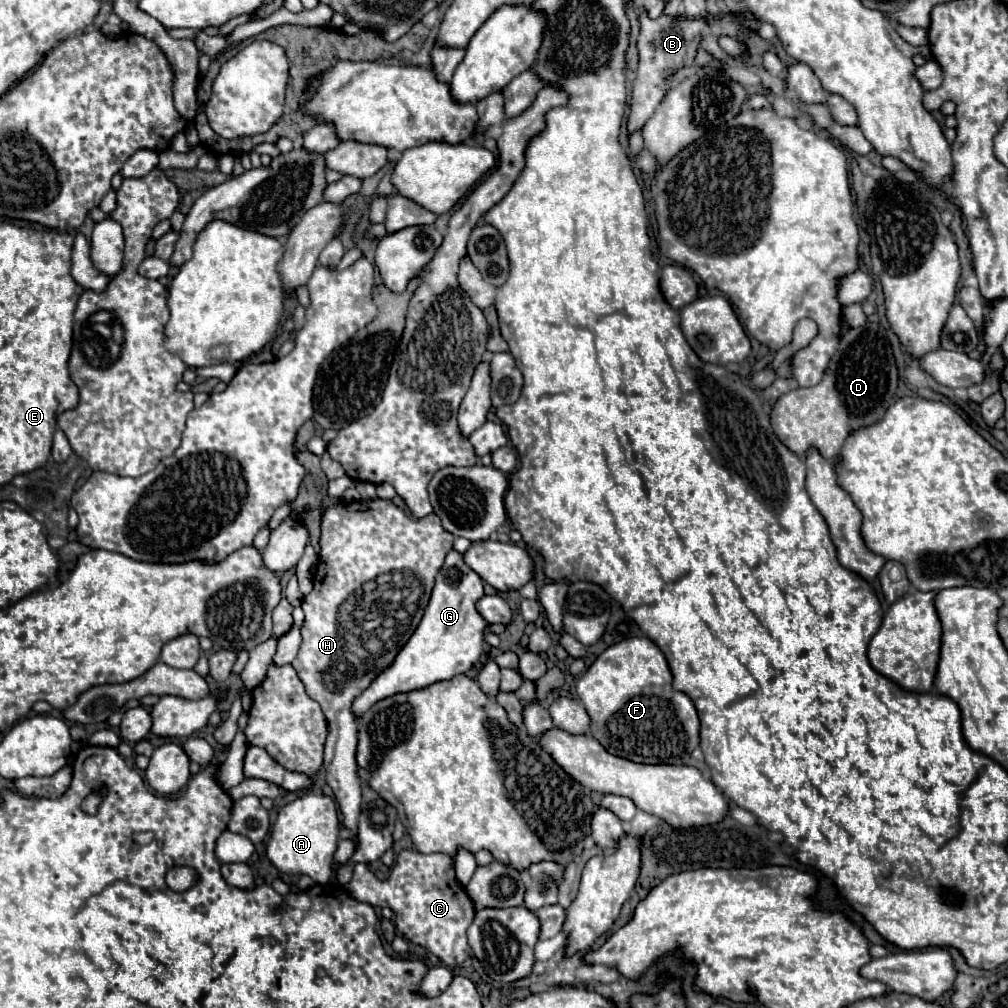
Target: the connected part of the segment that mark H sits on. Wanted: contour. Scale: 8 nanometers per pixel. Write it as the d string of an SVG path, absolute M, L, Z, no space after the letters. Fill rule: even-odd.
M392 499L354 501L328 507L320 527L320 561L314 571L314 591L302 599L306 619L302 627L302 645L292 667L306 685L306 693L322 705L328 719L330 733L324 747L326 781L336 795L344 825L356 833L362 795L354 757L358 717L352 713L352 703L394 663L400 649L416 631L428 607L434 577L442 567L446 553L452 549L454 535L442 527L436 513L414 519ZM394 571L400 571L402 575L400 585L388 581L386 593L356 595L366 581L374 581L376 577Z

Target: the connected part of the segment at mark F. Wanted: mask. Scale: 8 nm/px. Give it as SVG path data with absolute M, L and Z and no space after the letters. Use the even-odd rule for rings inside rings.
M628 637L616 645L610 645L578 679L576 693L592 717L590 735L612 755L636 763L686 765L692 751L698 747L700 721L694 703L686 693L672 687L672 673L668 669L666 657L648 637Z

